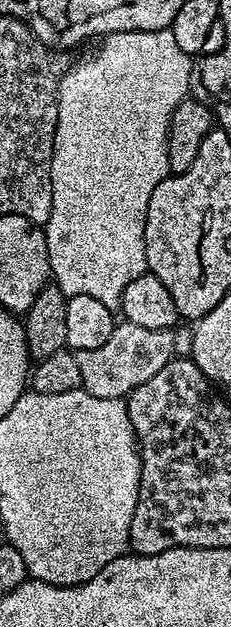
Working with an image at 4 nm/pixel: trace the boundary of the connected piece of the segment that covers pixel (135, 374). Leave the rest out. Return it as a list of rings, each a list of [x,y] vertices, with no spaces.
[[[119,322],[112,337],[108,337],[108,341],[100,345],[100,349],[74,351],[76,365],[80,365],[81,390],[87,391],[92,397],[125,400],[131,391],[144,385],[144,381],[160,373],[160,369],[164,369],[164,365],[175,358],[175,338],[173,330],[144,329],[140,325]]]

